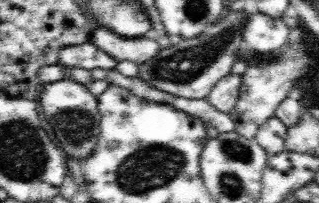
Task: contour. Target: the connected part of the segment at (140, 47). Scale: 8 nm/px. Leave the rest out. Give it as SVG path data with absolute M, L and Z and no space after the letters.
M96 28L90 33L88 41L94 43L102 51L106 51L116 61L132 61L135 64L148 61L160 49L158 41L155 41L154 38L149 38L147 35L126 38L114 34L108 28Z

